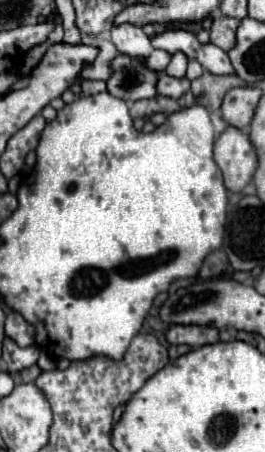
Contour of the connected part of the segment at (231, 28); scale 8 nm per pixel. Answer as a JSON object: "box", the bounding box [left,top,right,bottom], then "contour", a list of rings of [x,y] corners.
{"box":[210,18,240,50],"contour":[[[216,18],[210,28],[210,42],[222,50],[232,50],[236,46],[236,30],[240,26],[240,20],[236,18]]]}

